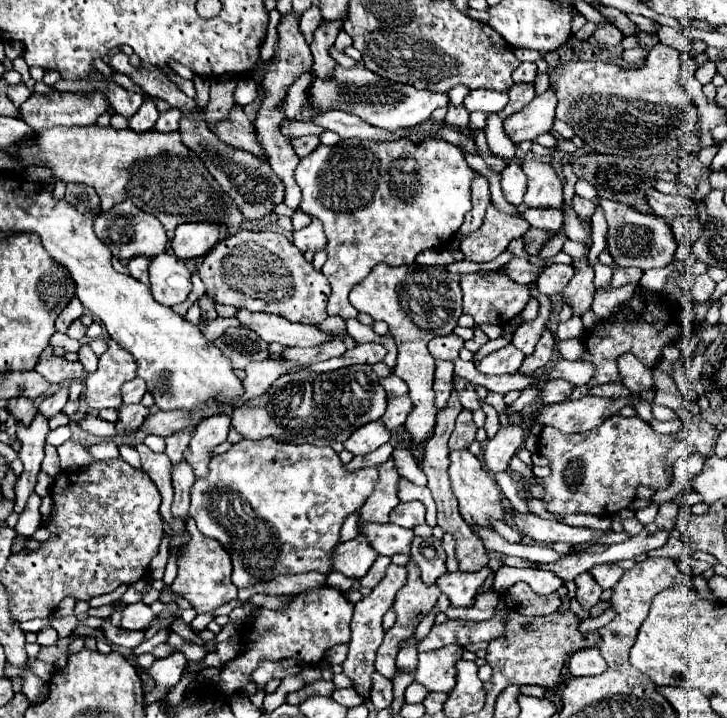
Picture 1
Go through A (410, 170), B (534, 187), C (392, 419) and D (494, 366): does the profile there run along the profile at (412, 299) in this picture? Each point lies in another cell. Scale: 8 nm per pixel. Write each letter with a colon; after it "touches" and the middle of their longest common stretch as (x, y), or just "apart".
A: touches (368, 274)
B: apart
C: touches (409, 410)
D: apart

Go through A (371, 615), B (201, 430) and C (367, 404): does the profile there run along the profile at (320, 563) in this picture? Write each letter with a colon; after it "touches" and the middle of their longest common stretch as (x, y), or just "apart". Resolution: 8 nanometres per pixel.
A: apart
B: touches (208, 470)
C: touches (286, 442)

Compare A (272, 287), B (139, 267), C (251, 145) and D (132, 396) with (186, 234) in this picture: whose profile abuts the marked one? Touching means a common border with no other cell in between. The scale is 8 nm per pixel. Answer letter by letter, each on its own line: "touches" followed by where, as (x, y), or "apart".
A: touches (211, 248)
B: apart
C: apart
D: apart

